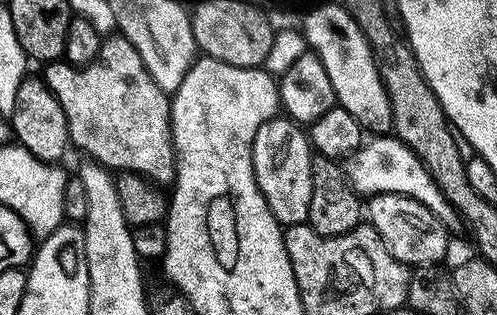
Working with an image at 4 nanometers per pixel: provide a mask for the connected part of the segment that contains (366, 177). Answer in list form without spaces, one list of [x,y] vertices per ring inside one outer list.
[[[375,138],[371,140],[372,144],[371,141],[364,143],[363,147],[346,161],[347,177],[359,191],[360,196],[364,198],[385,194],[411,196],[429,210],[433,210],[433,214],[448,230],[460,227],[459,215],[455,213],[445,194],[441,194],[441,190],[433,182],[429,170],[425,170],[425,166],[417,158],[417,154],[413,154],[413,150],[409,150],[409,146],[402,144],[398,138],[387,139],[389,138]]]

